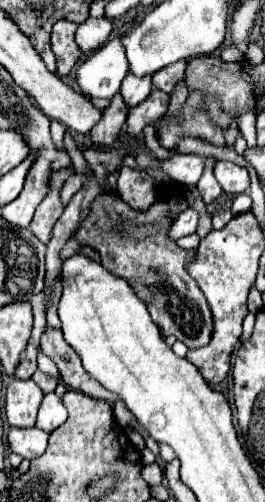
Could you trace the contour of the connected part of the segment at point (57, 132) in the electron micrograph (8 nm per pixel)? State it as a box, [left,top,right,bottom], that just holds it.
[51,120,66,150]

